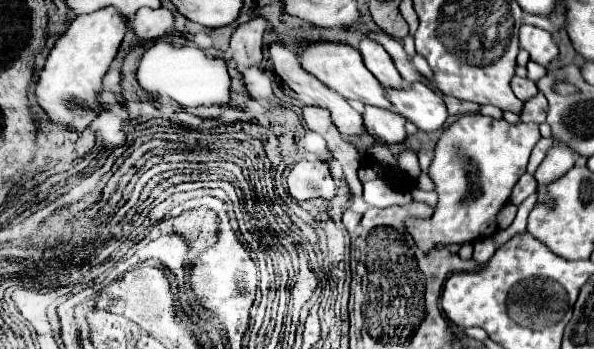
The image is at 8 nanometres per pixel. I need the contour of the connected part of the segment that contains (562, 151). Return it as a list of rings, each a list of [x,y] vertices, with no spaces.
[[[554,142],[554,148],[548,152],[548,156],[544,158],[544,162],[540,164],[540,168],[538,168],[536,174],[534,174],[534,178],[538,180],[538,190],[540,190],[538,200],[548,202],[546,186],[548,186],[552,180],[560,178],[562,174],[566,174],[566,172],[574,166],[574,158],[576,158],[576,154],[574,154],[570,148],[566,148],[564,144]]]

